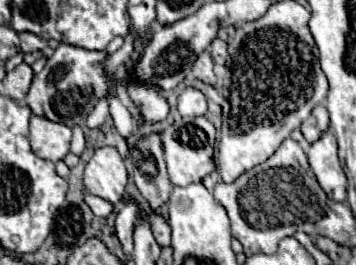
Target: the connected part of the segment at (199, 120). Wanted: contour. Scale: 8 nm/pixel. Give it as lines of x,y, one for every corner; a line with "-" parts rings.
205,116
175,120
169,128
163,130
163,146
165,146
165,162
169,170
169,180
175,186
201,182
203,176
215,170
215,162
213,162
215,126

